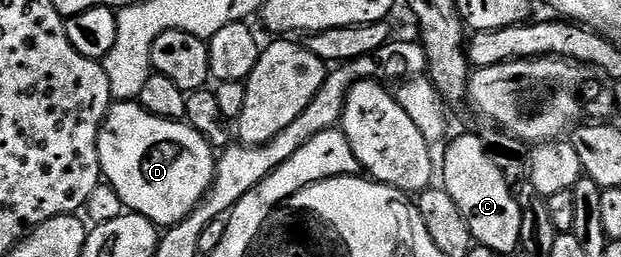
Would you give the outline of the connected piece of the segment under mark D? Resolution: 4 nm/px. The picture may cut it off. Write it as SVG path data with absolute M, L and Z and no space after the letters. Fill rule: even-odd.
M118 101L111 106L98 134L102 178L120 197L123 208L143 215L159 229L174 227L198 208L214 185L216 151L194 127L177 119L161 119L142 108L137 101Z

